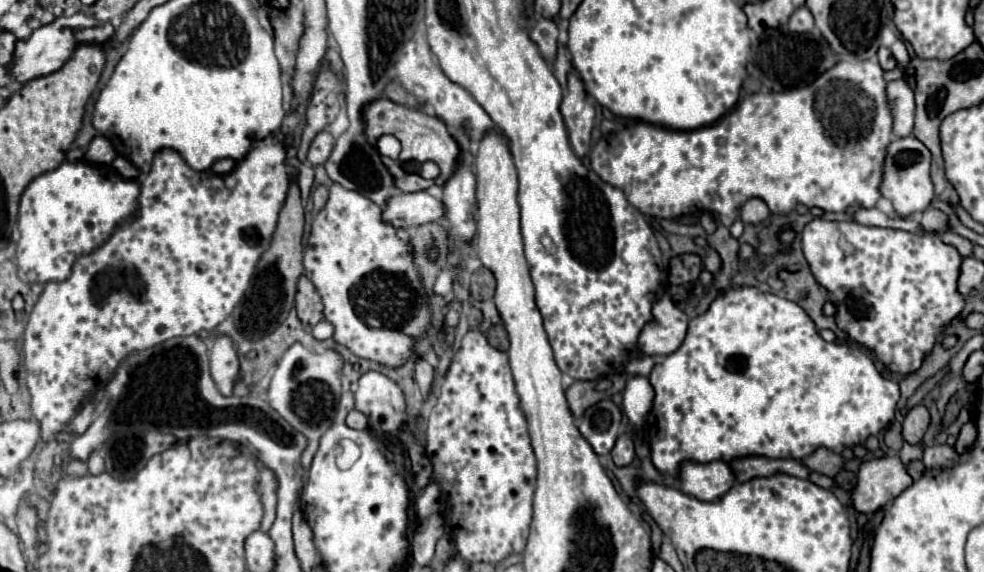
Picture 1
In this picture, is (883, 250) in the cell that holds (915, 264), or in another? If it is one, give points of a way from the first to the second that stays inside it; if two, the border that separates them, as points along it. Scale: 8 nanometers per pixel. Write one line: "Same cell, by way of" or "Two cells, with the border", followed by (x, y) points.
Same cell, by way of (903, 254), (892, 244)

